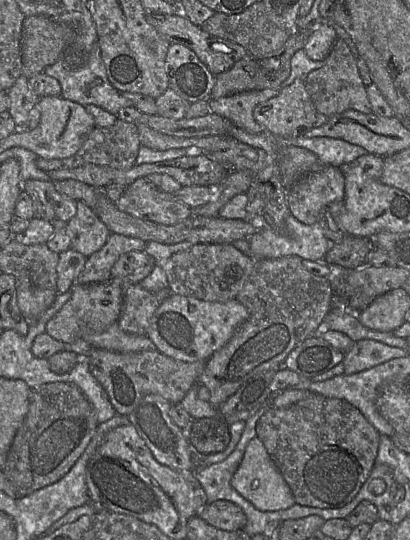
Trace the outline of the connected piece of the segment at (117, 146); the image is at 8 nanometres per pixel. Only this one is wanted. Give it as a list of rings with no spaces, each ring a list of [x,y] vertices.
[[[117,119],[108,127],[95,127],[85,138],[81,148],[72,156],[59,159],[46,159],[38,156],[37,166],[45,171],[76,168],[91,163],[98,166],[108,166],[116,169],[126,169],[136,162],[137,153],[141,146],[136,123]]]

